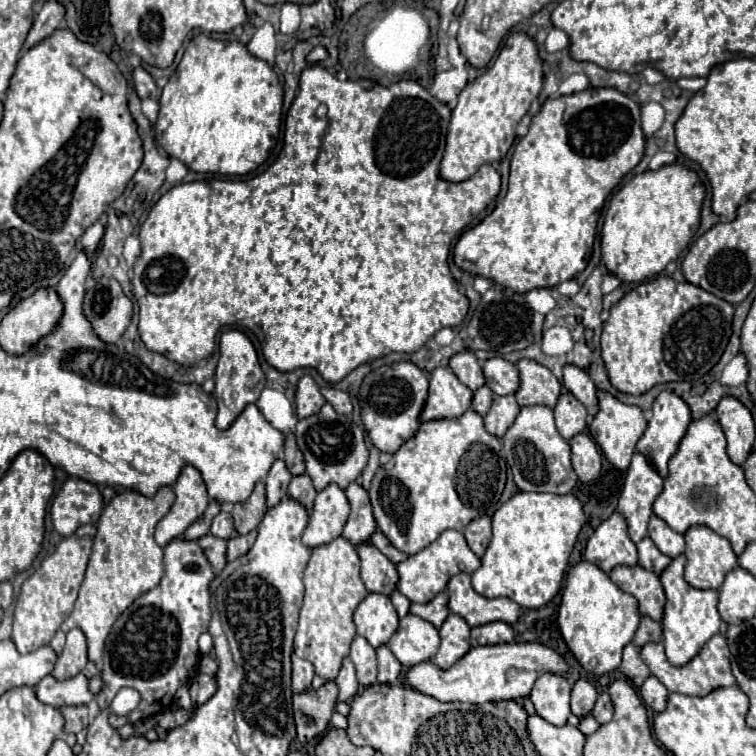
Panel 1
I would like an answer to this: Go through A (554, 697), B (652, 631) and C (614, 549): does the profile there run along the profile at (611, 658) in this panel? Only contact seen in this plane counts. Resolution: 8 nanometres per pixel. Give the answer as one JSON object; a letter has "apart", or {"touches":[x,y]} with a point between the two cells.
{"A":"apart","B":{"touches":[636,629]},"C":{"touches":[596,566]}}

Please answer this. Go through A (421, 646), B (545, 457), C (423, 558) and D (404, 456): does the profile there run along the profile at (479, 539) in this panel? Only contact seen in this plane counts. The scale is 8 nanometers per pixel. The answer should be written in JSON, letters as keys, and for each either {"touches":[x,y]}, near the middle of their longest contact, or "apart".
{"A":"apart","B":"apart","C":{"touches":[469,546]},"D":{"touches":[473,520]}}

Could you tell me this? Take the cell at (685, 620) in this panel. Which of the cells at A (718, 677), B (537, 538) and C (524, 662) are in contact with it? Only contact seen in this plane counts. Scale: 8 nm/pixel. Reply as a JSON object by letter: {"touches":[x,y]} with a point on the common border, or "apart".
{"A":{"touches":[689,660]},"B":"apart","C":"apart"}

